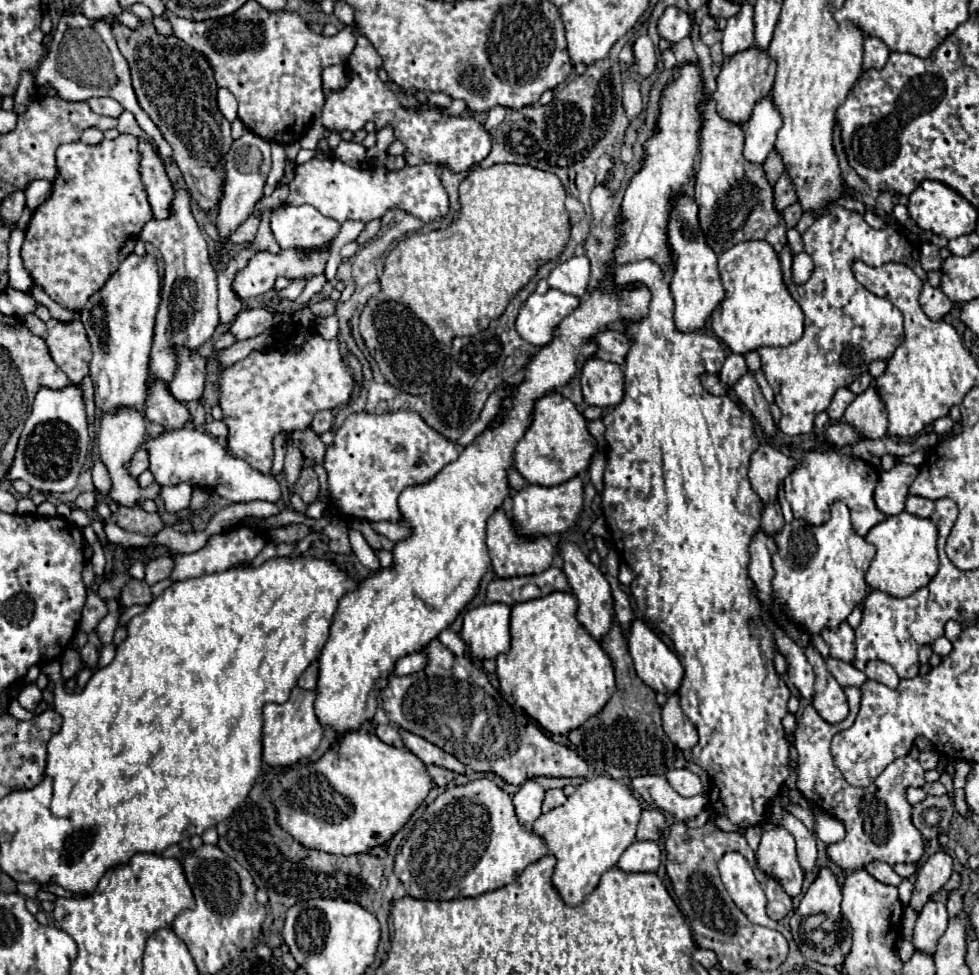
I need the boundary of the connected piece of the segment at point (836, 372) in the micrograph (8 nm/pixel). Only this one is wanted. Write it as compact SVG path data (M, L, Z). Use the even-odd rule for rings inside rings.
M832 204L830 210L802 234L802 244L804 252L814 262L810 280L804 284L794 284L790 270L794 254L790 244L786 244L780 252L780 262L784 270L784 282L792 298L804 310L804 336L784 348L764 346L758 350L762 358L762 370L774 390L778 408L782 410L778 428L788 436L812 432L814 416L828 408L838 388L850 386L852 380L868 372L870 362L890 360L892 352L904 342L900 310L890 302L878 300L874 294L852 280L852 260L862 260L872 266L882 266L886 262L900 262L910 266L924 282L920 306L932 320L942 320L954 306L940 288L928 284L926 270L920 266L918 246L906 234L900 234L892 226L874 230L858 212L850 212L838 204ZM832 216L836 216L836 220L832 220Z

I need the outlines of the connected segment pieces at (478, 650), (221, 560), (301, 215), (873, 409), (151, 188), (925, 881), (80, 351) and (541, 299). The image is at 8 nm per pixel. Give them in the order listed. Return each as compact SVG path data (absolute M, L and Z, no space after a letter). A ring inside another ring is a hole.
M482 604L472 608L464 616L464 628L460 632L462 640L468 644L470 652L478 660L496 658L510 650L510 606L506 604Z
M242 526L230 532L222 532L222 534L214 534L208 538L208 544L192 554L178 554L174 556L174 568L172 568L172 576L170 580L178 582L178 580L186 580L186 578L194 578L194 576L204 576L204 574L214 574L214 572L224 572L236 564L250 564L256 554L266 546L266 538L262 534L256 534L254 530Z
M282 204L270 214L270 228L282 250L326 248L340 232L340 222L322 216L316 208Z
M874 386L856 396L856 400L846 408L844 420L852 424L862 436L868 436L872 440L886 436L888 412Z
M140 142L140 152L142 152L142 164L140 164L142 180L148 190L148 200L152 204L154 218L166 218L170 212L170 200L172 200L172 186L166 174L166 168L150 144Z
M944 852L932 854L918 870L910 906L916 912L920 912L924 904L930 900L930 896L934 896L950 880L950 874L952 874L952 858Z
M56 320L48 322L48 338L46 344L54 362L66 372L70 382L80 384L84 376L88 376L88 364L92 358L90 342L84 332L82 322L62 324Z
M548 290L544 296L532 294L516 318L516 330L524 340L534 346L548 346L554 340L554 332L566 316L580 306L580 298L564 294L560 290Z

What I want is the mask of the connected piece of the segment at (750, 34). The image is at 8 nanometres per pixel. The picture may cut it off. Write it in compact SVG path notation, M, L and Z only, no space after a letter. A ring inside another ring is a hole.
M744 2L740 12L728 18L728 26L724 28L722 52L724 56L732 56L742 52L754 44L754 8L750 2Z

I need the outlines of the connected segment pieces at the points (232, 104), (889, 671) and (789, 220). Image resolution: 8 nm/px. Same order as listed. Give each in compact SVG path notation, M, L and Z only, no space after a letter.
M220 88L218 90L218 108L220 108L220 112L224 114L224 118L228 120L228 122L234 122L238 116L236 116L236 100L234 100L234 96L228 92L228 90L224 90L224 88Z
M882 660L868 662L868 666L866 666L864 674L866 674L870 680L876 680L876 682L886 684L888 688L896 688L896 686L900 684L900 678L898 678L896 670L894 670L890 664L882 662Z
M796 202L796 204L788 206L788 208L782 212L782 216L784 216L784 222L786 222L786 226L788 226L788 228L796 226L796 222L798 222L798 220L800 220L800 216L802 216L800 202Z

